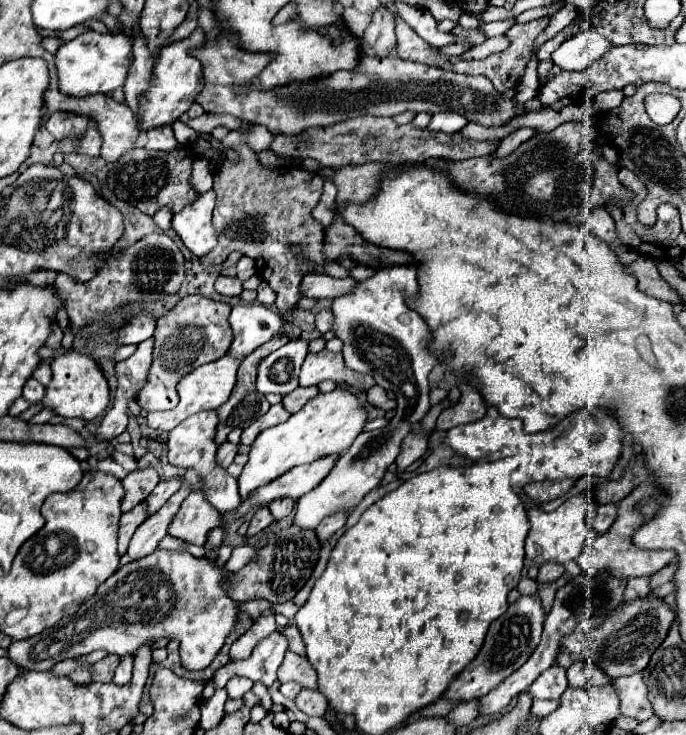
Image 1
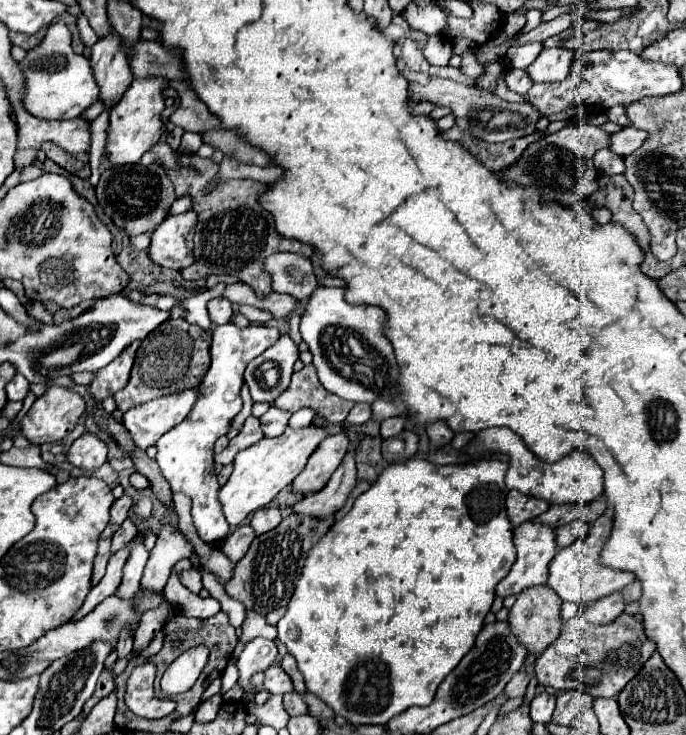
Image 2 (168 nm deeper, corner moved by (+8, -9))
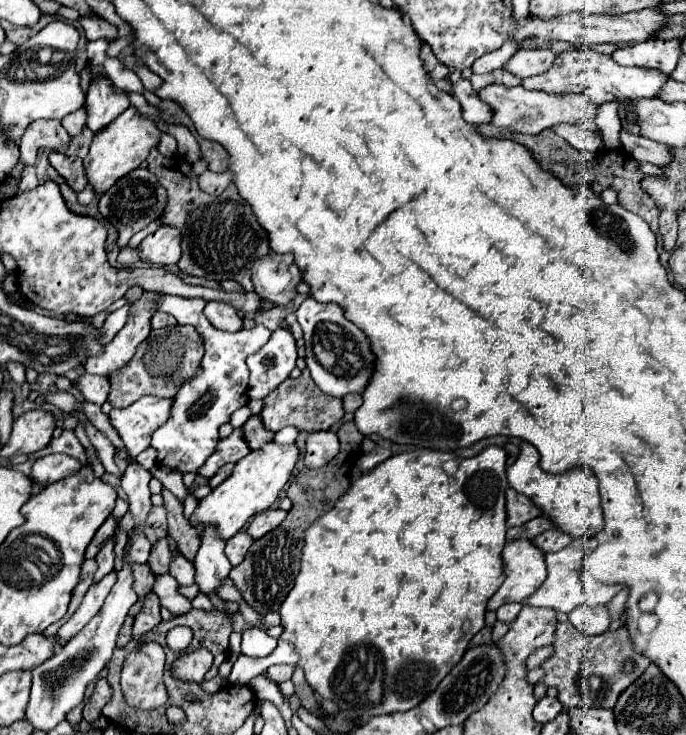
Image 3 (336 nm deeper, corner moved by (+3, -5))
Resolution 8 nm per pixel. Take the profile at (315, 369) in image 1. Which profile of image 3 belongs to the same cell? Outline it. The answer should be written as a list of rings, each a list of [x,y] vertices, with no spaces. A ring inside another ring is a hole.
[[[302,369],[302,375],[298,379],[286,379],[276,391],[272,391],[264,399],[264,409],[260,415],[264,419],[264,425],[272,431],[280,431],[288,425],[296,425],[300,427],[300,431],[320,431],[330,429],[334,423],[338,423],[344,417],[344,407],[342,399],[322,393],[318,385],[312,381],[310,371]]]

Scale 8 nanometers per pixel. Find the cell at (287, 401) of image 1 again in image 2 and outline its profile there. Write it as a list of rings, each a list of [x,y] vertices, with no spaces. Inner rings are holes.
[[[271,405],[269,411],[259,417],[259,421],[263,423],[263,437],[279,437],[279,435],[283,435],[289,417],[291,417],[291,413],[285,413],[285,411],[277,409],[277,407],[273,409],[273,405]]]

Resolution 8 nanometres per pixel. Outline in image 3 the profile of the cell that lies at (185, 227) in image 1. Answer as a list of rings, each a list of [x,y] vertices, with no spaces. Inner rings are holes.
[[[162,225],[140,243],[140,259],[152,265],[176,265],[182,257],[182,233],[178,227]]]

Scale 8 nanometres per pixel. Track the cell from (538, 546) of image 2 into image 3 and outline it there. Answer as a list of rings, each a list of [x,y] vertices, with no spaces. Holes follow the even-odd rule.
[[[508,541],[502,557],[506,565],[506,581],[488,601],[488,609],[494,611],[508,601],[526,601],[546,579],[544,553],[532,541]]]

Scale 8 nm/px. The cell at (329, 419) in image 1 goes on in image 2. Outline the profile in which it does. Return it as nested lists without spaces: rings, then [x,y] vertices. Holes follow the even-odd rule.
[[[303,427],[303,429],[287,429],[283,435],[273,439],[261,439],[249,449],[235,455],[233,461],[233,473],[229,481],[219,489],[219,503],[223,507],[223,515],[231,527],[243,523],[243,519],[253,513],[255,509],[261,509],[269,505],[281,489],[293,483],[293,479],[303,471],[309,455],[315,451],[319,441],[327,437],[327,427]]]

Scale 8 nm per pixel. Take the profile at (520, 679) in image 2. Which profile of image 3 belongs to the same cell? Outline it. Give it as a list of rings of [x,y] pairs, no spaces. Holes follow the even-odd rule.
[[[544,647],[544,649],[536,651],[536,653],[532,653],[532,655],[528,657],[528,661],[526,661],[526,669],[536,669],[536,667],[540,667],[542,661],[544,661],[548,655],[552,655],[552,653],[554,653],[554,647]]]

